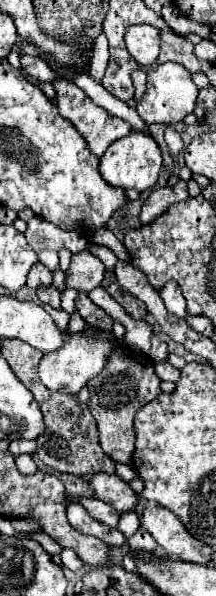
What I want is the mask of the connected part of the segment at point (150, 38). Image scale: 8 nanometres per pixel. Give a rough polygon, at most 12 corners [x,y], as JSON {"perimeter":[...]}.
{"perimeter":[[131,26],[127,50],[141,66],[157,60],[159,34],[153,26]]}

